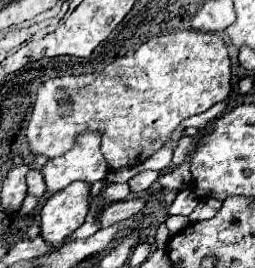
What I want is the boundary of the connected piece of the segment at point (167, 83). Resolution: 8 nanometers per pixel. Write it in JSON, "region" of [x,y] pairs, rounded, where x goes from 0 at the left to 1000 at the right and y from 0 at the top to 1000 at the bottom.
{"region":[[[690,112],[643,134],[588,142],[525,201],[455,216],[384,276],[345,284],[235,284],[173,306],[141,358],[102,507],[118,567],[133,582],[220,590],[267,567],[298,537],[298,507],[329,485],[392,493],[396,563],[424,604],[431,642],[518,627],[557,612],[651,537],[667,537],[682,485],[714,448],[808,418],[855,373],[878,373],[902,343],[902,216],[871,134],[792,127],[769,112]]]}

